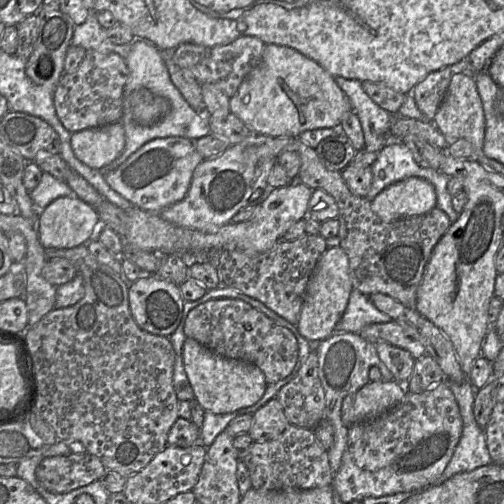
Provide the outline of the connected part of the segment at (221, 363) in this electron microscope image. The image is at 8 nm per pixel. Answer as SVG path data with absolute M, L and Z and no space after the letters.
M192 338L183 345L184 369L194 393L194 399L205 411L226 414L250 407L265 393L267 382L264 373L253 363L220 356Z

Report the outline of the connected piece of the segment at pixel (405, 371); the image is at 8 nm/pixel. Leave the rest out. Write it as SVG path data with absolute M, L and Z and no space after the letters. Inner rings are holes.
M387 342L375 344L375 348L380 360L393 374L394 380L405 384L412 375L415 358L404 349L393 346Z

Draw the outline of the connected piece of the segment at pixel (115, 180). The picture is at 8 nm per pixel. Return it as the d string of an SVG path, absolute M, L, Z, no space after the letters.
M184 137L156 138L138 149L117 169L105 175L109 186L146 212L160 213L183 200L189 190L193 172L203 161L194 141Z

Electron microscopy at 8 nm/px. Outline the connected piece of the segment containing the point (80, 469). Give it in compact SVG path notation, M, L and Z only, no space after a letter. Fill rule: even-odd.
M71 453L44 458L36 468L36 478L47 491L64 494L98 481L105 470L97 456Z

